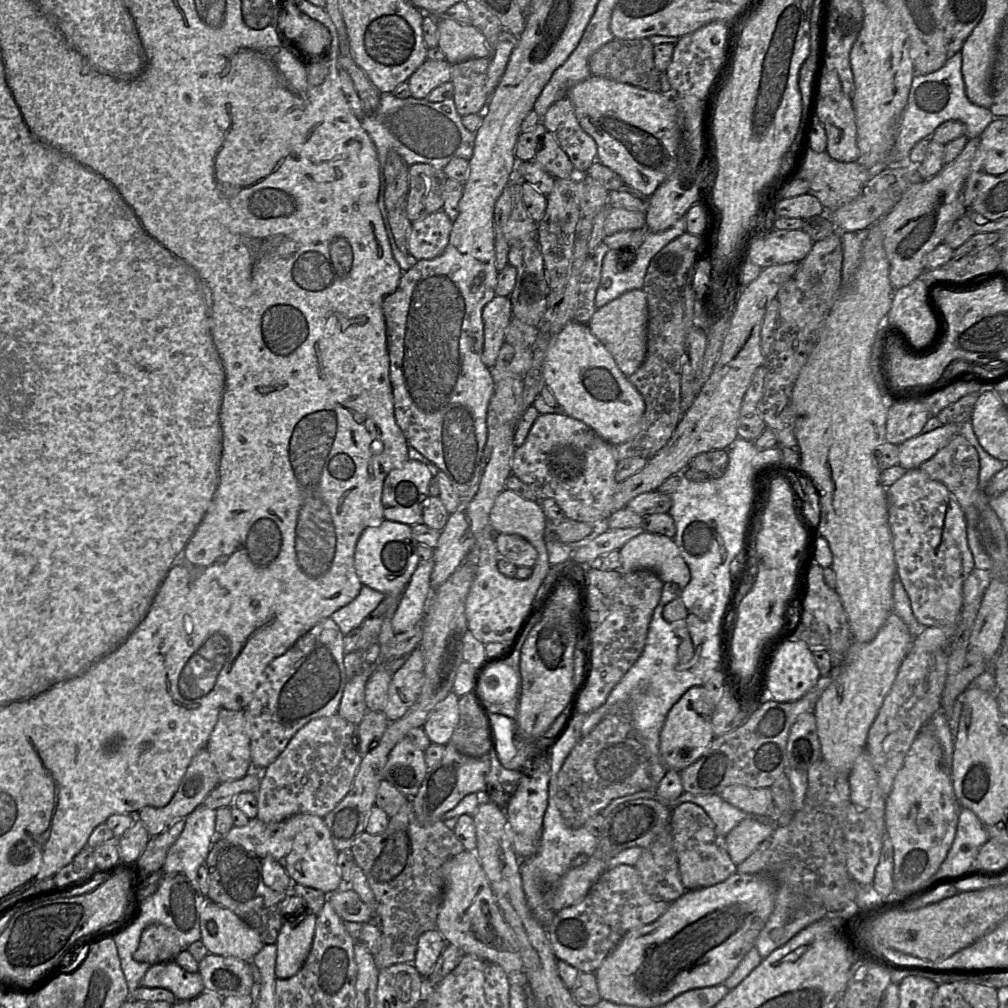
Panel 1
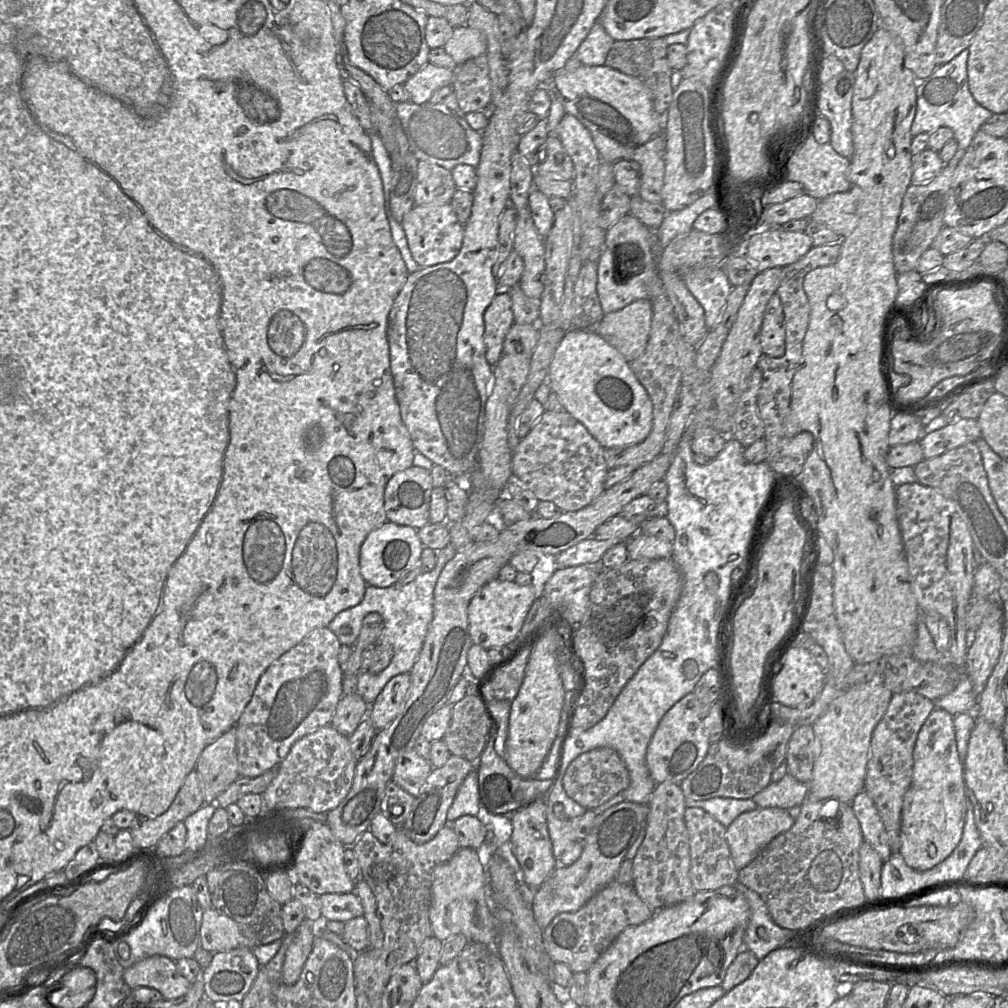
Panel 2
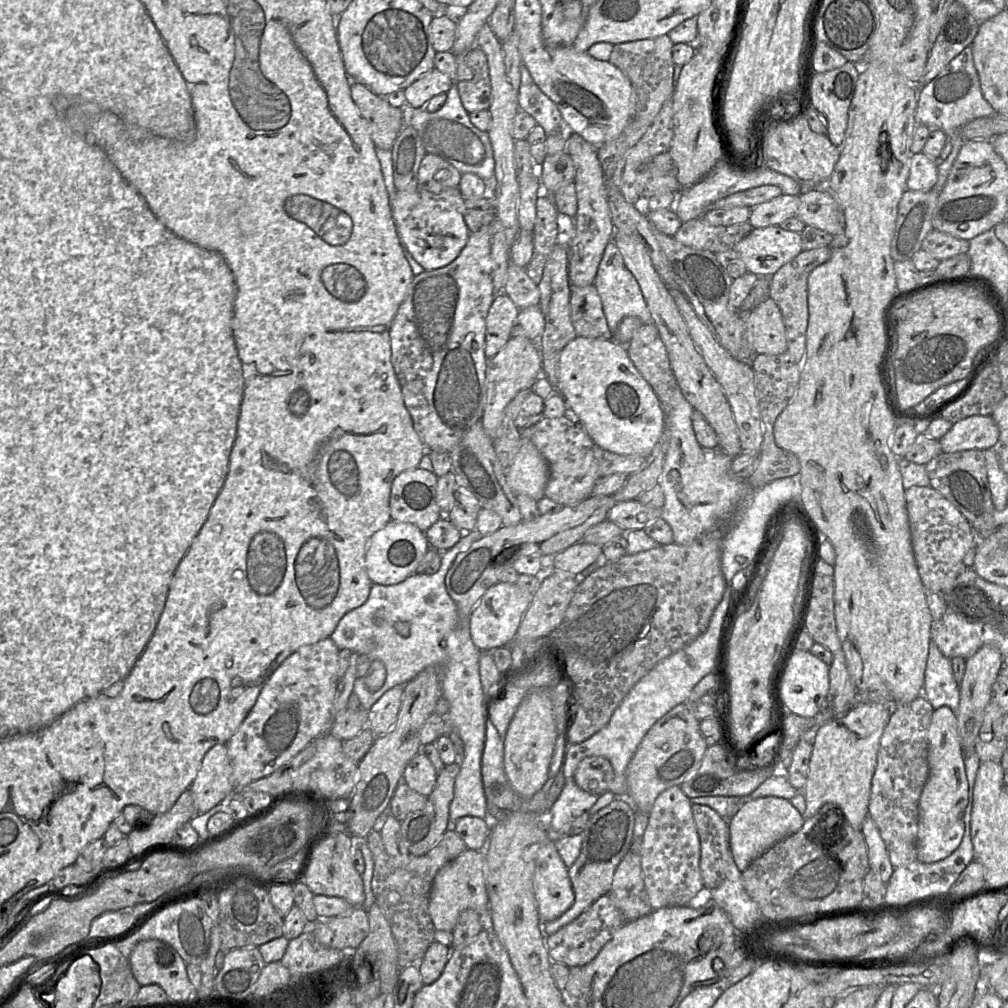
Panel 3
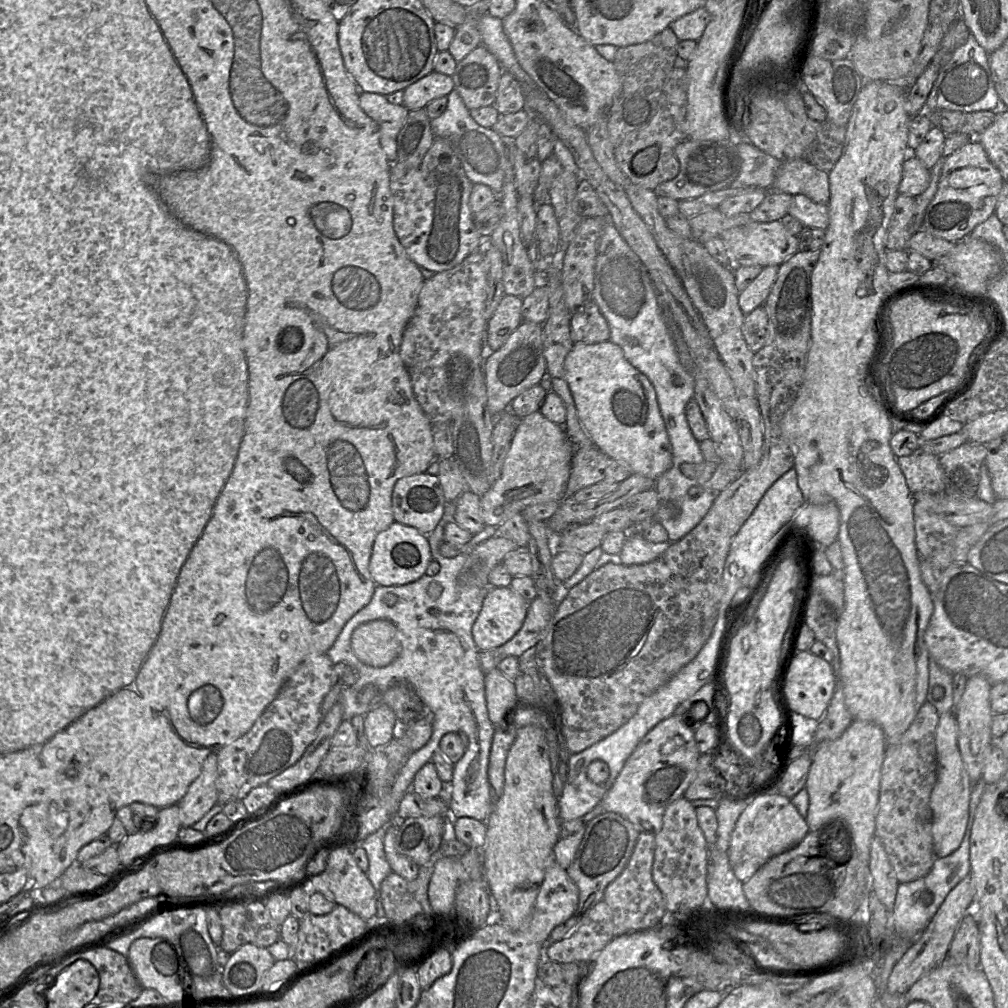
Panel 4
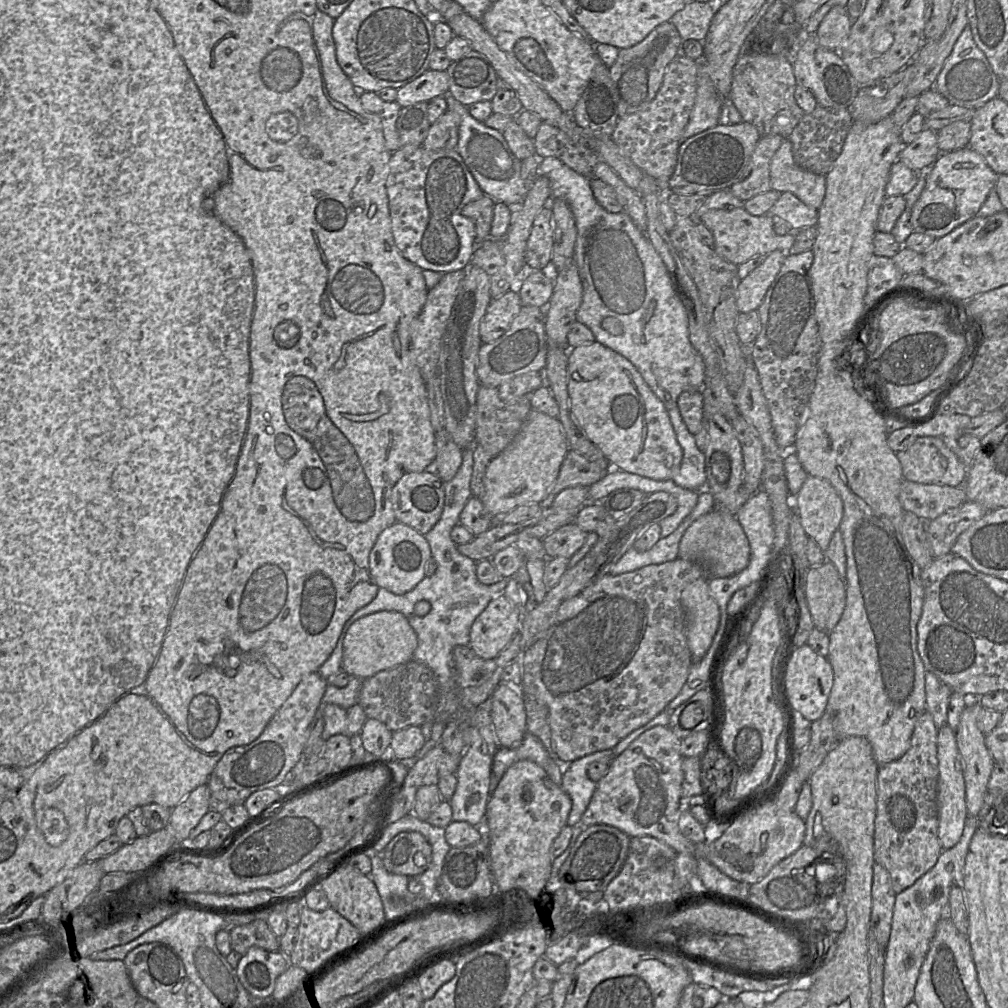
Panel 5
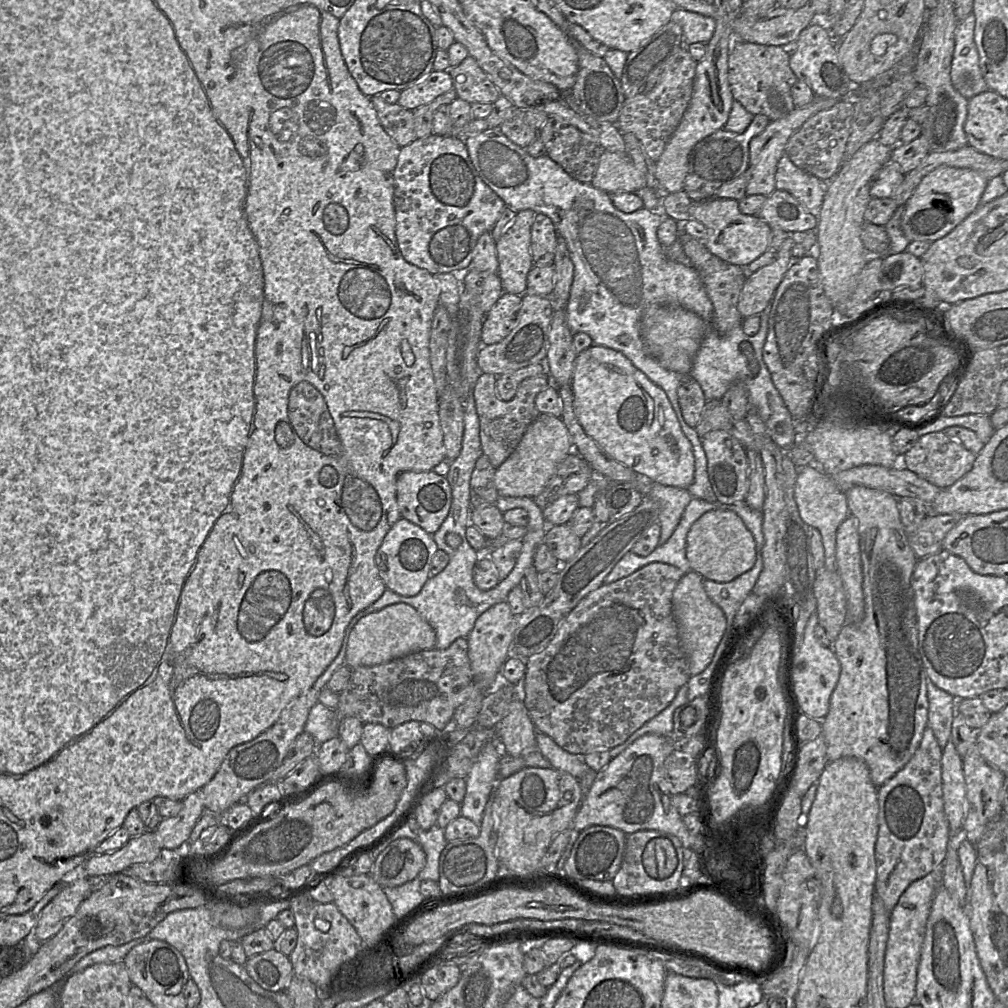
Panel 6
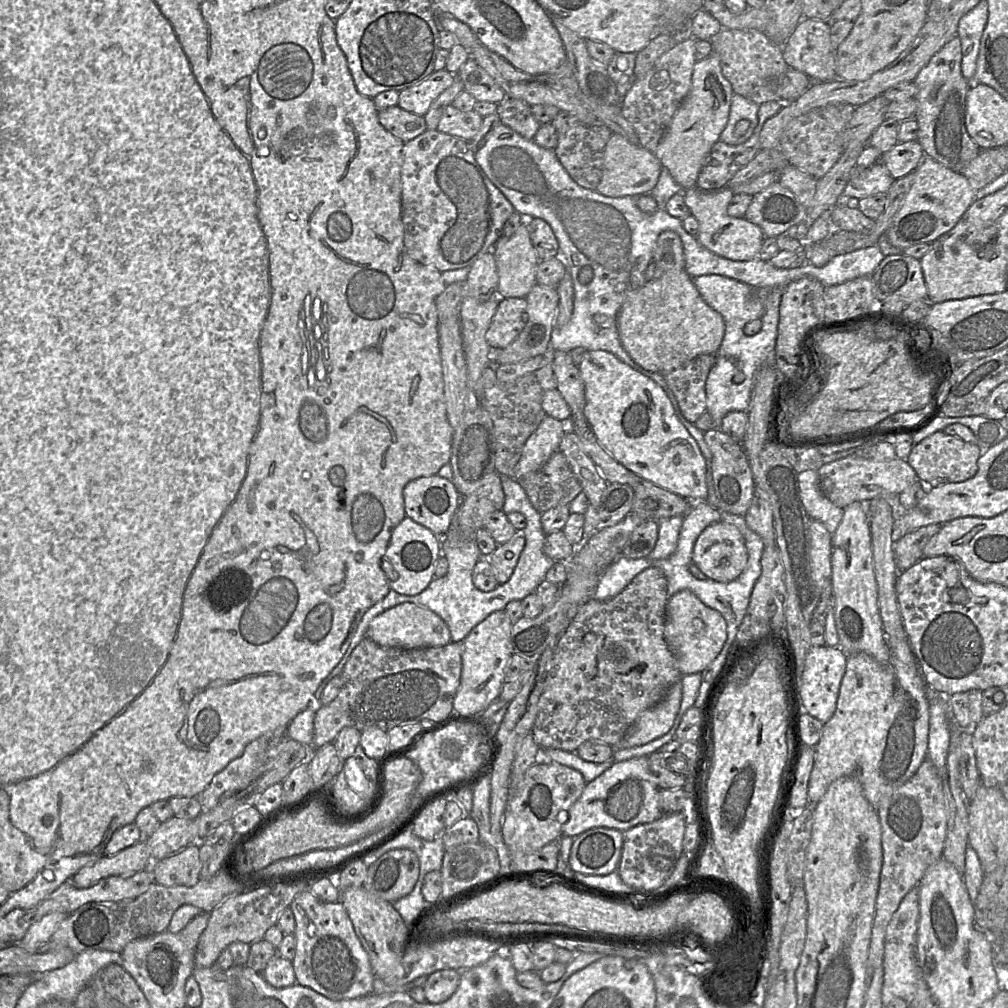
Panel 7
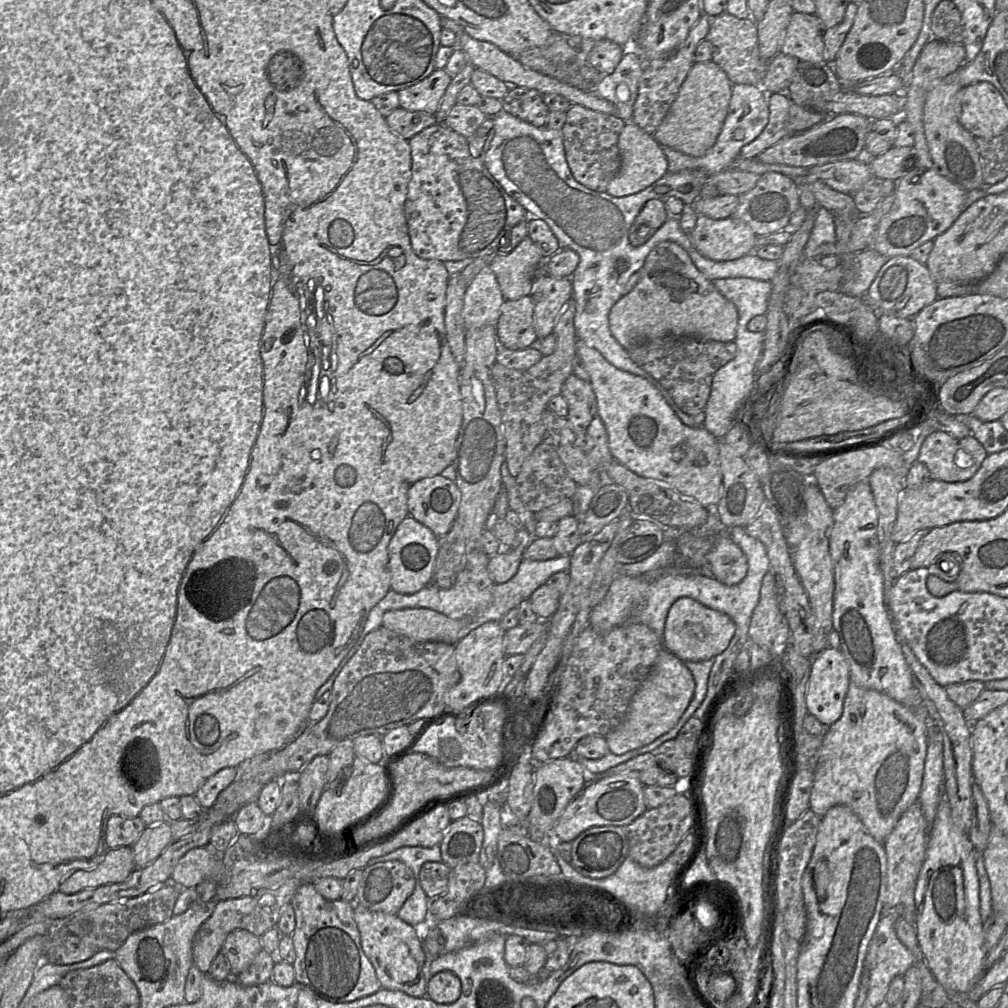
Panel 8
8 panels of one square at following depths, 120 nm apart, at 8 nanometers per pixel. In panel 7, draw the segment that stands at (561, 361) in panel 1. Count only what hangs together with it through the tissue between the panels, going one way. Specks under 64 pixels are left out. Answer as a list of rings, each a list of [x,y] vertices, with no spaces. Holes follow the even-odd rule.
[[[603,350],[585,352],[578,370],[585,387],[584,415],[603,448],[624,467],[689,501],[706,501],[706,461],[675,414],[664,390]]]

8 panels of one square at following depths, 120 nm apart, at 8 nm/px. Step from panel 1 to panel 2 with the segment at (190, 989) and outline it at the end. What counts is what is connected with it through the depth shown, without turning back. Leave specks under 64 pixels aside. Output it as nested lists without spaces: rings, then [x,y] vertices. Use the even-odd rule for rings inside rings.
[[[161,955],[146,957],[125,968],[124,981],[132,989],[138,987],[157,989],[164,996],[164,1000],[183,996],[191,985],[179,971],[176,961]]]

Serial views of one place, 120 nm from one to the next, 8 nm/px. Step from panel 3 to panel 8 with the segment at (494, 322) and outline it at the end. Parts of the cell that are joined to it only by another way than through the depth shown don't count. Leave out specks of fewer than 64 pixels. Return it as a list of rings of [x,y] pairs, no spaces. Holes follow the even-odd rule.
[[[530,295],[503,302],[496,335],[502,348],[522,350],[537,346],[539,341],[534,329],[534,303]]]

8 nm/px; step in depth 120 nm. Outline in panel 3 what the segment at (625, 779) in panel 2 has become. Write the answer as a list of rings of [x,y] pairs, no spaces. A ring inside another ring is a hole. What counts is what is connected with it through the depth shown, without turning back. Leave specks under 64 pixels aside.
[[[601,756],[584,758],[574,773],[575,783],[579,788],[593,795],[601,796],[607,791],[614,779],[614,770]]]

